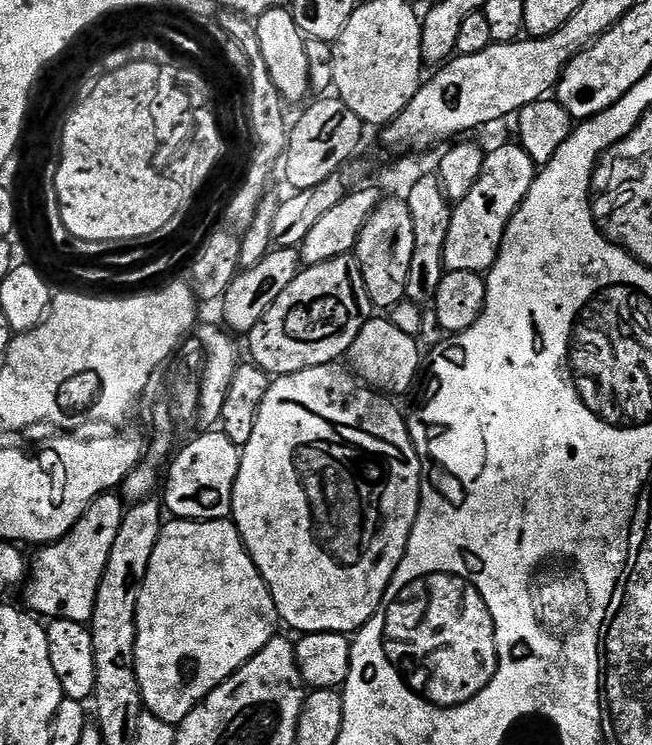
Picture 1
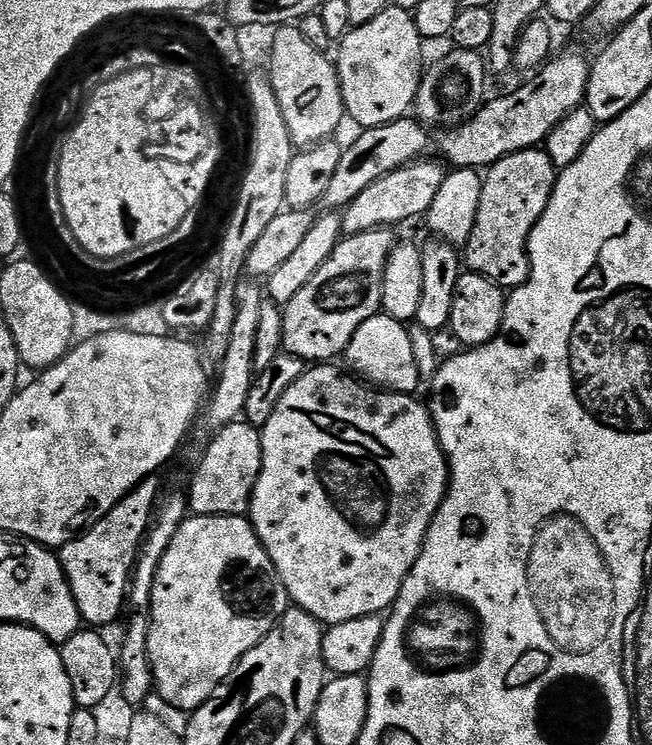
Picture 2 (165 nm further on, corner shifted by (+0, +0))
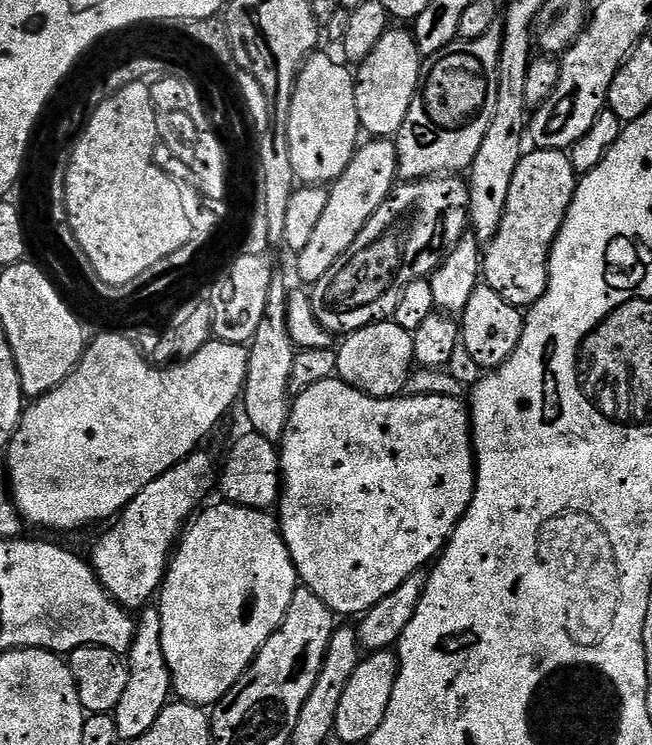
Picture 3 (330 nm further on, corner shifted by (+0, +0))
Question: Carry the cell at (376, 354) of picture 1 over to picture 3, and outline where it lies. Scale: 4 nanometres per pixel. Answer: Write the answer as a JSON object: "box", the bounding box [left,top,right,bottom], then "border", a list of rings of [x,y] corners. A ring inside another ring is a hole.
{"box":[337,321,414,399],"border":[[[376,321],[345,337],[346,342],[337,349],[339,379],[355,386],[368,396],[391,399],[401,395],[408,385],[414,366],[411,333],[402,330],[395,321]]]}

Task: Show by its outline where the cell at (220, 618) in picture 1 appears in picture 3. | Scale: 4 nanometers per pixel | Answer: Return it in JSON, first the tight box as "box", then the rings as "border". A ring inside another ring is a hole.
{"box":[158,503,298,706],"border":[[[219,503],[214,505],[213,508],[205,507],[187,525],[186,531],[183,533],[182,539],[179,541],[178,547],[175,549],[169,563],[168,570],[164,573],[164,582],[161,584],[158,593],[158,601],[160,600],[158,609],[161,614],[162,626],[162,652],[165,654],[166,666],[169,667],[169,673],[172,675],[172,691],[183,703],[197,706],[215,706],[219,704],[220,699],[244,677],[244,673],[252,665],[252,659],[259,654],[265,642],[284,623],[288,607],[298,587],[296,567],[290,558],[290,550],[280,533],[277,517],[259,508],[243,508],[237,504]]]}

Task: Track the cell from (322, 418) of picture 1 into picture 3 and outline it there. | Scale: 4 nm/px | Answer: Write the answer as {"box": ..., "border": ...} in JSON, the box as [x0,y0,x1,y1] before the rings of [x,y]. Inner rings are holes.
{"box":[278,378,476,617],"border":[[[333,378],[310,386],[301,396],[291,401],[284,437],[278,441],[280,453],[280,498],[278,501],[278,523],[280,533],[290,550],[290,558],[296,567],[299,583],[314,590],[322,602],[337,617],[359,617],[386,594],[394,594],[410,574],[427,569],[443,552],[458,522],[466,514],[476,489],[476,454],[472,451],[472,417],[463,399],[455,396],[413,396],[401,394],[384,399],[368,396],[346,381]]]}

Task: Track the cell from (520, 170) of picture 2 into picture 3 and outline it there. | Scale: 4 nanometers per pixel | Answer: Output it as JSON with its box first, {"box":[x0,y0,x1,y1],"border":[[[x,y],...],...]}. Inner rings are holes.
{"box":[482,148,578,310],"border":[[[536,148],[521,155],[518,170],[510,181],[506,210],[498,234],[483,249],[482,280],[506,302],[521,310],[531,308],[548,285],[548,255],[566,210],[574,198],[578,177],[567,151],[559,148]]]}

